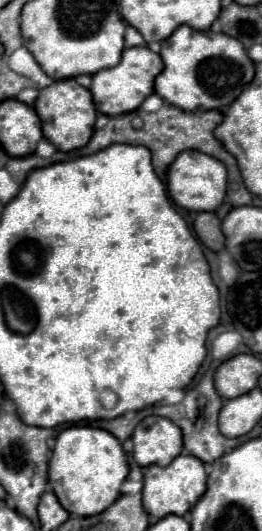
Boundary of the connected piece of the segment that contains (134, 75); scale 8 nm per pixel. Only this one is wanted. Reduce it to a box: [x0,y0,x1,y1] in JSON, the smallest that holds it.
[92,46,162,116]

